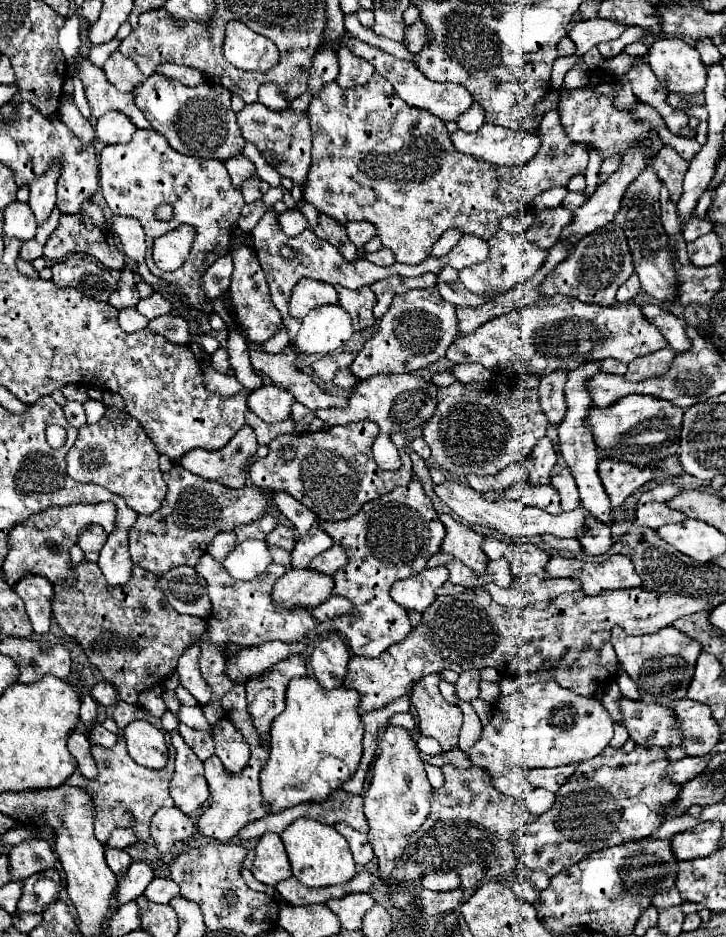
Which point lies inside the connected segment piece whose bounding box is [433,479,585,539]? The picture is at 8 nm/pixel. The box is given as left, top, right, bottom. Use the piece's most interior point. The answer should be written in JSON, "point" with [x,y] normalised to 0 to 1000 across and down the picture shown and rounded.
{"point":[700,552]}

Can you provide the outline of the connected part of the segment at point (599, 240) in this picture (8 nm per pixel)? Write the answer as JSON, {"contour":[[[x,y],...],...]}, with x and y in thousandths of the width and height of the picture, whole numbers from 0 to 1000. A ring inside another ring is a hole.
{"contour":[[[839,238],[831,244],[825,244],[817,251],[803,253],[792,268],[784,270],[784,274],[762,287],[762,291],[753,291],[751,300],[745,302],[745,315],[762,317],[762,315],[778,315],[798,319],[803,323],[820,323],[828,328],[839,328],[847,323],[850,308],[866,298],[872,291],[872,279],[864,264],[861,249],[853,240]]]}

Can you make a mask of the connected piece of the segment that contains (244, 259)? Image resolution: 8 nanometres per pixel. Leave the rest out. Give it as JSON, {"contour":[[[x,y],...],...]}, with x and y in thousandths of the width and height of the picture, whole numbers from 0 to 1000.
{"contour":[[[326,264],[321,270],[321,296],[318,296],[318,319],[321,319],[321,328],[324,328],[324,336],[326,336],[326,343],[332,349],[340,351],[340,358],[343,358],[343,364],[348,368],[360,368],[365,366],[368,362],[373,362],[387,349],[387,334],[379,330],[373,317],[371,317],[371,306],[368,306],[368,300],[365,300],[365,291],[351,274],[351,268],[343,266],[343,264]]]}

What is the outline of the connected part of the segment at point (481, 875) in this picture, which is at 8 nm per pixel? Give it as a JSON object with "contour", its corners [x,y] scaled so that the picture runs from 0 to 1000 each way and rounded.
{"contour":[[[607,816],[607,823],[613,827],[613,838],[596,844],[588,876],[563,893],[555,912],[558,917],[547,923],[541,936],[550,942],[561,942],[574,940],[594,930],[627,930],[635,947],[646,949],[707,930],[715,923],[707,898],[712,887],[729,878],[731,868],[726,861],[707,851],[690,848],[679,840],[676,829],[660,819],[632,821],[624,816]]]}

